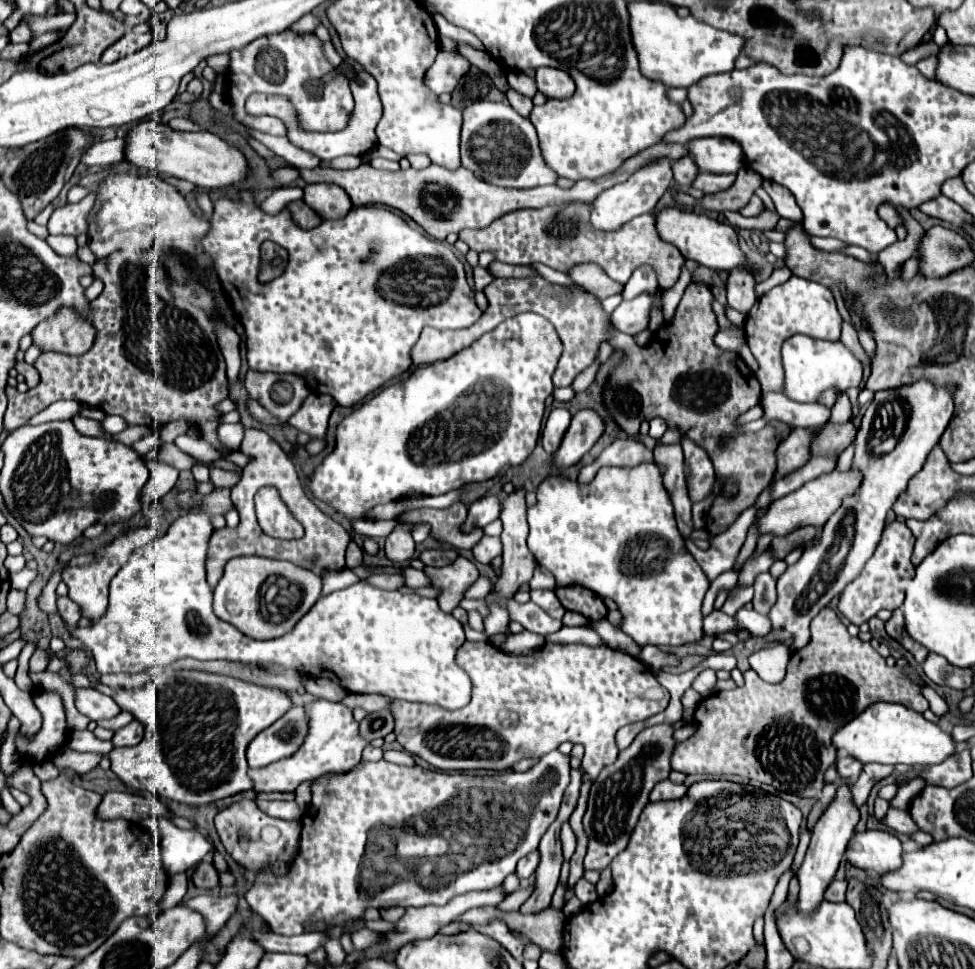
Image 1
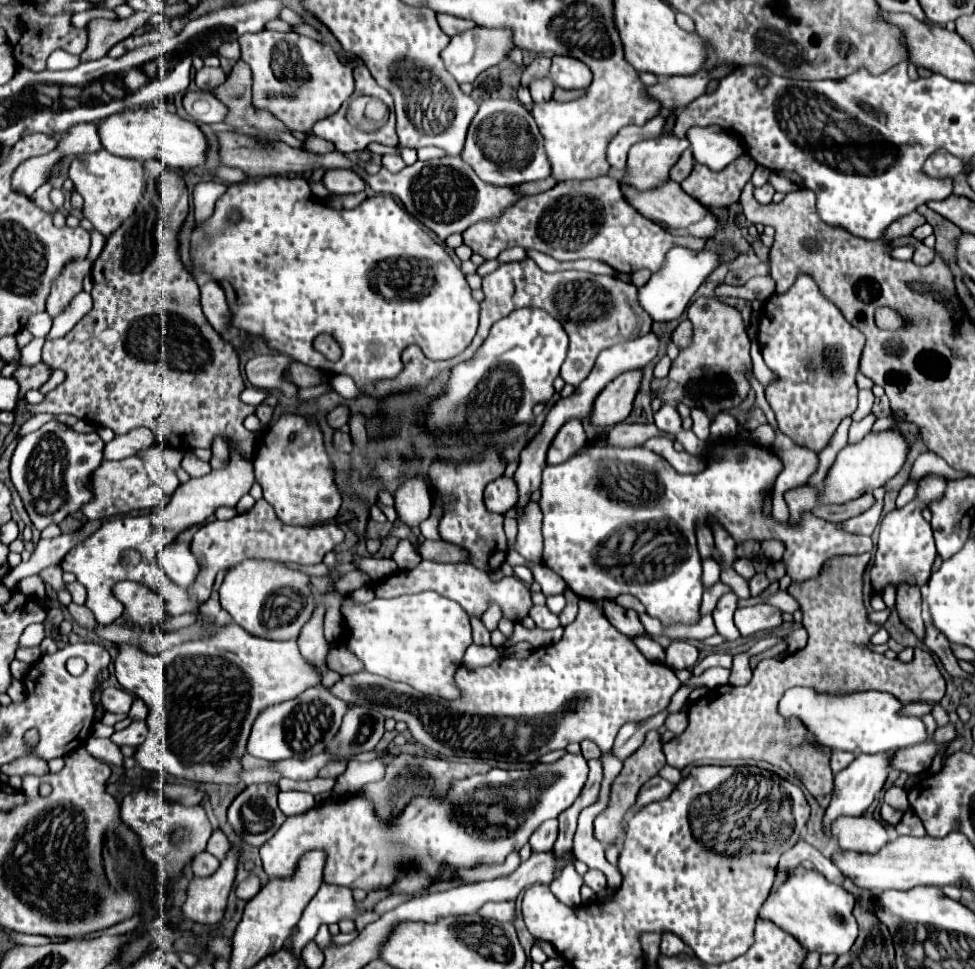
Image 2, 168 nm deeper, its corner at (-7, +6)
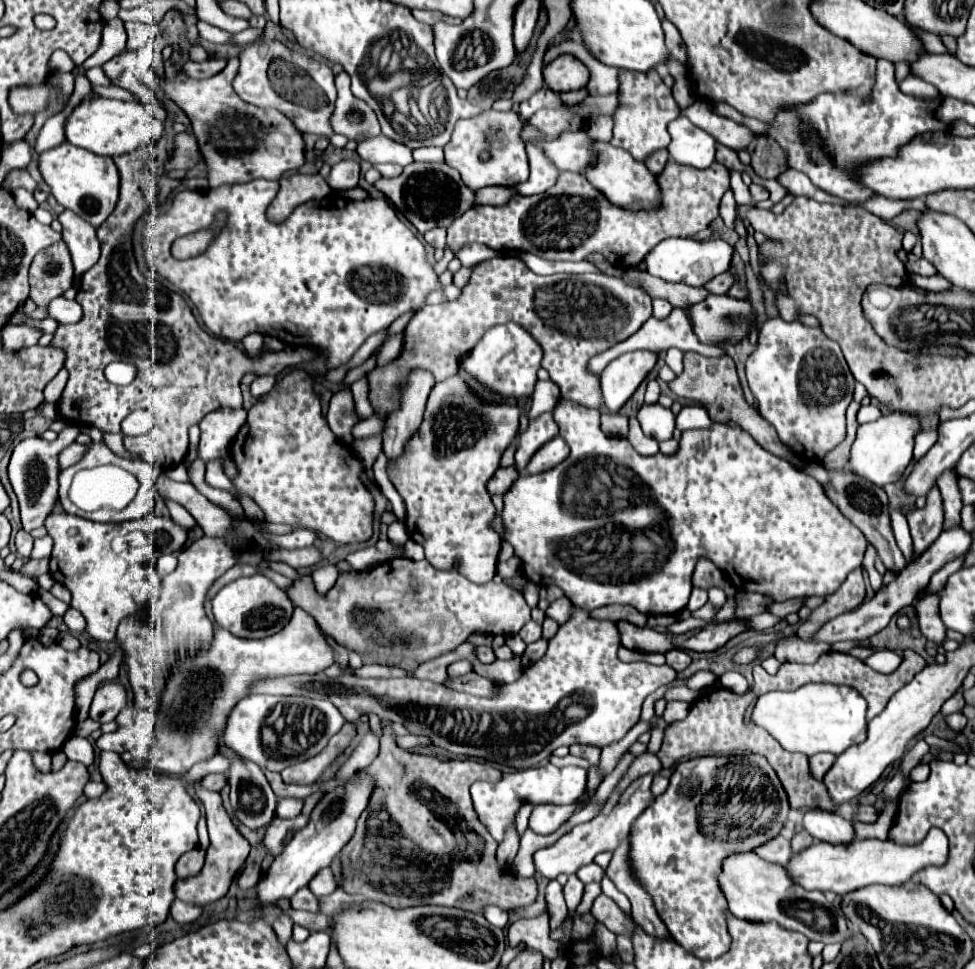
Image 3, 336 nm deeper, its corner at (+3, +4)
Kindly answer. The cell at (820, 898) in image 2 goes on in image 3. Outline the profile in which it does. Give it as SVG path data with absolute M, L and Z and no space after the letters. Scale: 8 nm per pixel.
M739 853L725 859L721 865L719 887L729 903L729 911L747 921L777 921L785 929L799 931L811 941L841 943L847 931L847 919L841 907L835 907L821 891L807 891L795 885L779 863L767 863L751 853Z

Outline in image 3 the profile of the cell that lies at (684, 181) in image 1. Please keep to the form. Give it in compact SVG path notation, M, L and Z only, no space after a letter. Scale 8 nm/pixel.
M661 149L661 151L655 151L653 155L649 155L649 159L645 159L645 165L649 167L649 171L651 171L653 175L657 175L657 173L663 171L667 159L669 159L667 149Z

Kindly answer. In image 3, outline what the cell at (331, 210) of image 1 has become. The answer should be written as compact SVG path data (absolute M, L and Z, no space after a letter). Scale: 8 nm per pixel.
M345 159L337 165L333 165L329 177L327 177L327 183L331 189L335 191L347 191L347 189L353 189L357 187L357 181L359 181L359 161L355 159Z

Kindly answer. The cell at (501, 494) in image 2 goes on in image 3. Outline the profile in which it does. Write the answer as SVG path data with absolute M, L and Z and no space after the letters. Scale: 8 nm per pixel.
M511 465L511 467L499 467L497 471L495 471L495 475L491 477L491 481L489 481L489 493L499 493L499 495L503 495L511 485L513 485L513 481L519 477L519 471L517 471L517 467L515 465Z

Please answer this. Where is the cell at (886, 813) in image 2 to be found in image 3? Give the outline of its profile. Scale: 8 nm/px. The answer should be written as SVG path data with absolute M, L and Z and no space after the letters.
M857 805L857 815L855 815L857 821L863 821L863 823L873 823L877 819L877 813L871 805Z

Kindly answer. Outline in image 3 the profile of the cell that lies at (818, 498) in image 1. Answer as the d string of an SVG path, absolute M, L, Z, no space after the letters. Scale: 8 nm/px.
M889 411L889 413L881 415L877 421L865 423L859 427L857 439L851 449L851 461L847 467L853 473L857 473L859 477L863 477L879 487L893 483L893 481L901 479L903 471L911 463L917 433L921 433L921 417L919 415Z

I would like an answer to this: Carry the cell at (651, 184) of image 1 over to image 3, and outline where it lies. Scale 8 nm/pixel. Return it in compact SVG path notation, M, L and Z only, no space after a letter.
M619 69L619 105L613 113L613 139L611 145L621 147L633 155L633 159L643 161L647 155L651 155L657 149L665 149L671 141L667 133L667 125L679 117L679 107L671 95L671 89L663 83L659 73L647 71L623 71Z

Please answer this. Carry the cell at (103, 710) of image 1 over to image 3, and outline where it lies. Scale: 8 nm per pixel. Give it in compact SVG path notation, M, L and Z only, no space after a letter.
M103 683L93 697L89 707L89 719L99 723L109 723L117 717L117 713L127 705L127 691L121 683Z

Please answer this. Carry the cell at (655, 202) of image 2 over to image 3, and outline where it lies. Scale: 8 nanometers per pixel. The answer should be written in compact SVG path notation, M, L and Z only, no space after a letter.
M595 141L593 151L597 151L597 159L593 159L593 167L585 169L585 177L593 187L597 187L611 203L623 209L653 209L659 203L659 185L651 171L641 161L635 161L625 149L613 147L611 143Z

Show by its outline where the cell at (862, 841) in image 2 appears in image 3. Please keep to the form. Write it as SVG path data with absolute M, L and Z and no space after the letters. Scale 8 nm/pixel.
M809 809L803 817L803 827L819 841L827 843L851 843L855 831L851 821L843 819L839 813L825 809Z

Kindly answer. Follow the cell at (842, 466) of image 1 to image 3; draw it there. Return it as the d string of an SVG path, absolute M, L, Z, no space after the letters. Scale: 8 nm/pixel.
M937 427L931 431L923 431L915 437L915 453L913 453L913 461L925 457L925 453L929 451L929 447L933 445L933 441L937 441Z

